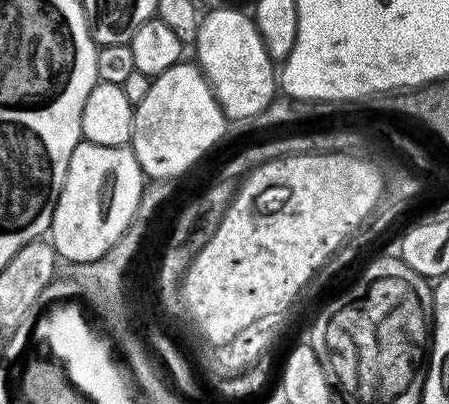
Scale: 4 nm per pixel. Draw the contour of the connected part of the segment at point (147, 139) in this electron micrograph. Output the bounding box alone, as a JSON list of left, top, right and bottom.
[129,60,229,180]

